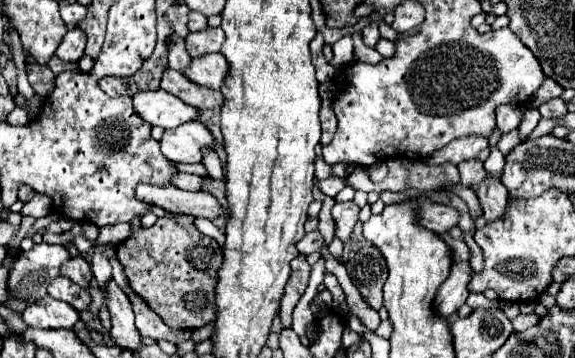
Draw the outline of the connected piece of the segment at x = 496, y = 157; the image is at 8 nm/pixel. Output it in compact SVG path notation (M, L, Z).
M491 148L491 154L489 154L489 158L485 160L485 168L491 170L491 172L495 172L495 176L501 176L503 164L505 164L505 156L503 156L497 148Z

